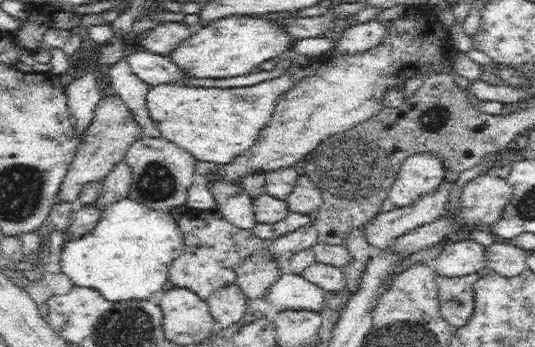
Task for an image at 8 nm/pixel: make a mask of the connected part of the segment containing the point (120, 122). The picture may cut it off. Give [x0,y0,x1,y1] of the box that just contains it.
[56,91,142,205]

